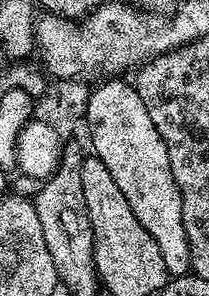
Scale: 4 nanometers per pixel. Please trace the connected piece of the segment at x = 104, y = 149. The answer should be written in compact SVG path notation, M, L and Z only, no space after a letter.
M125 80L102 81L105 83L89 95L84 121L89 122L89 134L93 137L92 153L103 160L103 164L107 164L111 180L115 180L123 196L127 196L127 204L131 204L131 212L135 212L135 220L139 220L139 224L143 224L143 228L151 232L151 240L159 244L159 250L163 252L163 262L167 264L167 272L174 278L182 278L191 270L191 248L187 228L183 226L183 200L171 172L169 146L159 132L155 120L151 120L151 112L147 110L147 104L143 104L136 85L129 83L128 86L121 81Z

